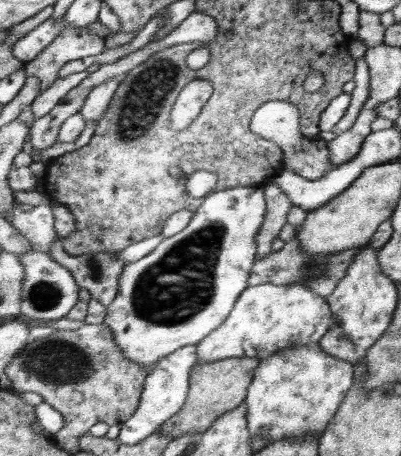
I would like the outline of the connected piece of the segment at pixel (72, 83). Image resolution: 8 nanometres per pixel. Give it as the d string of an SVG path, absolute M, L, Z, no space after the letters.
M87 72L74 73L69 77L60 77L53 86L43 91L43 94L35 101L33 113L36 120L45 118L51 114L57 105L85 81L89 74Z

